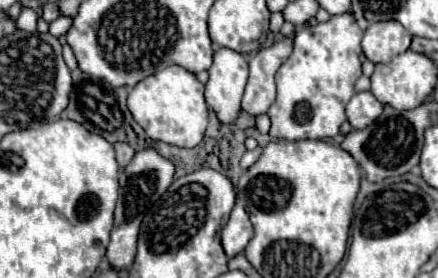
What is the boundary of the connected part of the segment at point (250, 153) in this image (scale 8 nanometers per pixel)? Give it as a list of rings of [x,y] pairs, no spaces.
[[[257,146],[255,150],[247,150],[247,152],[243,154],[243,158],[241,158],[241,168],[243,168],[243,170],[251,168],[251,166],[257,162],[257,158],[261,156],[261,152],[263,152],[261,146]]]

